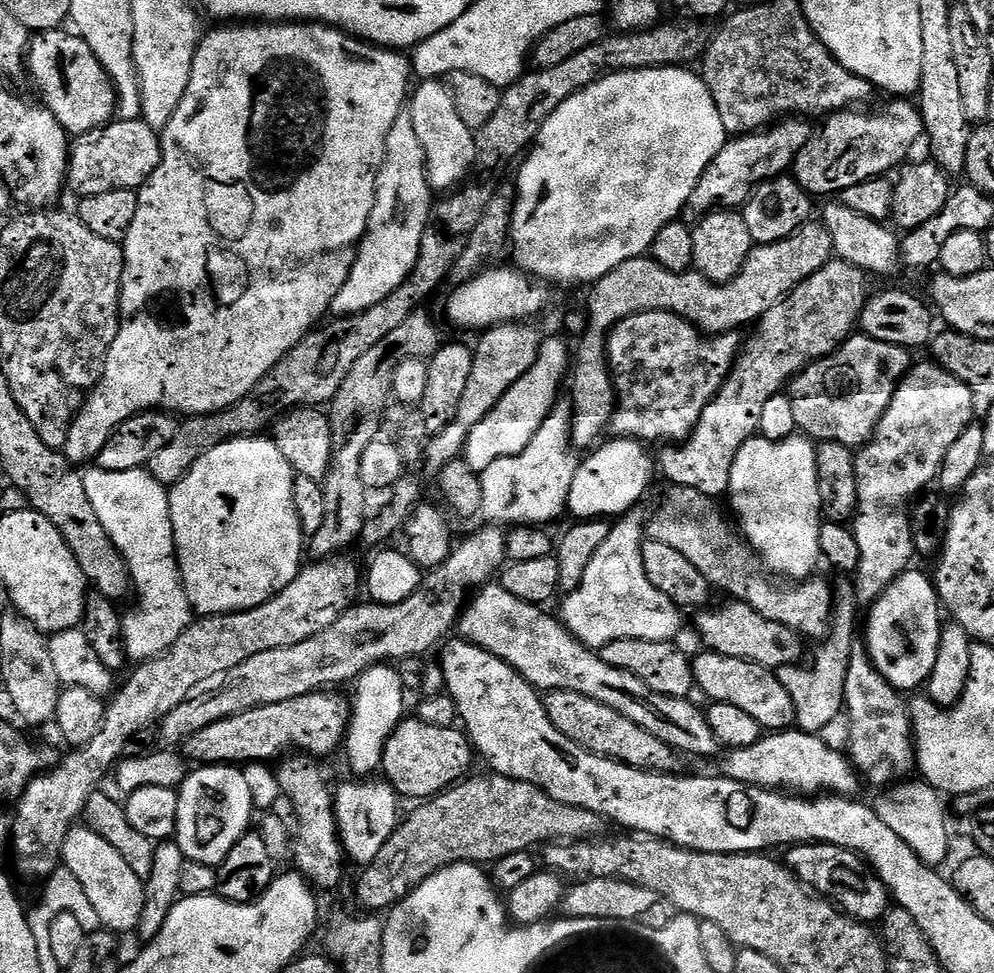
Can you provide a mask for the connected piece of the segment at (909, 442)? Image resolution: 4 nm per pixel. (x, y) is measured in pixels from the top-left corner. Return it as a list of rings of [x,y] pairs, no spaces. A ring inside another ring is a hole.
[[[913,363],[900,385],[896,387],[886,414],[878,422],[872,439],[856,452],[856,477],[858,478],[858,506],[850,527],[858,538],[858,550],[862,550],[860,571],[855,573],[856,602],[860,606],[871,606],[877,598],[898,579],[903,572],[913,567],[912,558],[917,555],[912,537],[912,515],[914,501],[923,493],[928,483],[935,481],[946,458],[946,450],[955,442],[962,430],[974,422],[972,416],[978,407],[970,386],[958,382],[954,374],[942,370],[939,364]]]

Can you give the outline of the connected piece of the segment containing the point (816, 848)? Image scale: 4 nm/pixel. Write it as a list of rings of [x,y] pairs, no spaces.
[[[819,842],[798,844],[789,847],[787,852],[786,866],[798,877],[801,884],[813,893],[831,900],[850,919],[872,926],[882,921],[889,912],[889,890],[860,853]]]

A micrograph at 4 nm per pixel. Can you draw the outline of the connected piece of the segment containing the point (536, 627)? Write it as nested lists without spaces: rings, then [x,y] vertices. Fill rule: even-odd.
[[[489,582],[471,597],[470,603],[465,607],[464,611],[460,613],[458,632],[463,639],[471,640],[472,643],[477,644],[479,648],[485,648],[485,650],[490,654],[494,654],[498,658],[502,658],[513,668],[514,671],[516,671],[518,675],[520,675],[520,677],[522,677],[522,679],[524,679],[525,682],[527,682],[527,684],[531,684],[533,688],[539,690],[541,693],[547,694],[554,690],[574,690],[578,694],[586,694],[586,698],[594,698],[594,702],[602,702],[606,706],[610,706],[610,710],[618,710],[618,714],[622,714],[626,718],[630,718],[630,722],[634,722],[638,726],[642,726],[642,730],[650,730],[650,734],[654,734],[654,738],[662,738],[662,742],[666,742],[680,754],[683,754],[683,752],[689,752],[692,756],[712,756],[716,751],[721,751],[722,745],[720,739],[716,737],[716,731],[714,731],[710,726],[710,722],[708,721],[708,717],[703,707],[699,708],[698,705],[691,704],[693,701],[683,696],[667,696],[666,694],[658,694],[654,690],[650,690],[650,686],[646,686],[646,682],[642,682],[642,678],[638,678],[626,670],[618,670],[618,666],[610,666],[609,663],[602,662],[599,651],[585,646],[581,640],[576,639],[576,637],[564,627],[563,623],[561,623],[553,613],[552,617],[550,613],[544,611],[548,610],[542,610],[541,605],[539,604],[522,602],[522,598],[514,598],[514,594],[510,594],[510,590],[506,590],[499,582]]]

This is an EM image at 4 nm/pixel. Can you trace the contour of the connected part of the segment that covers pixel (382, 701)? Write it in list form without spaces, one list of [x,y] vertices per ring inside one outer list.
[[[375,664],[368,668],[355,681],[356,700],[354,696],[353,714],[348,725],[346,749],[348,748],[348,762],[356,770],[355,775],[368,778],[372,771],[379,769],[382,764],[384,742],[389,734],[405,719],[404,696],[406,689],[399,671],[388,664]]]

